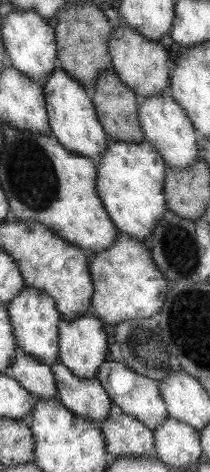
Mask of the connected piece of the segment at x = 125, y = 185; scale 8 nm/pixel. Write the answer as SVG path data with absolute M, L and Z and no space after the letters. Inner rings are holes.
M145 140L140 143L110 141L100 153L97 167L97 194L118 232L147 244L165 206L165 161Z

